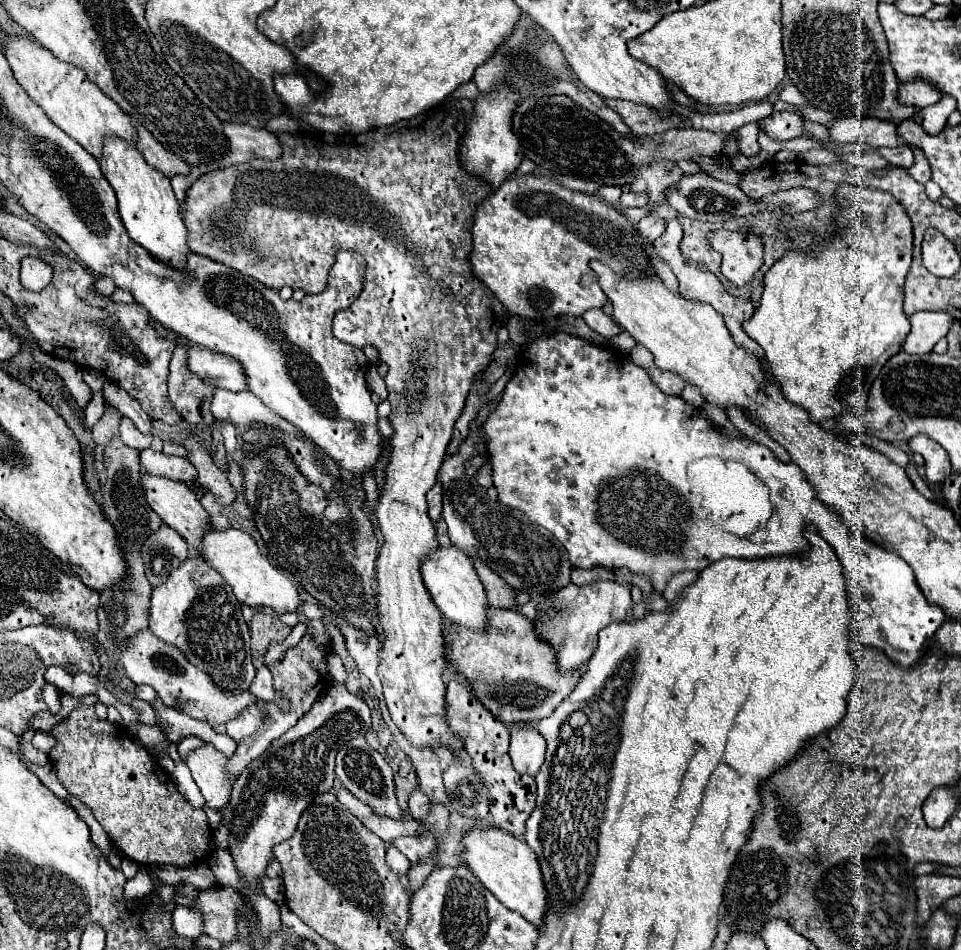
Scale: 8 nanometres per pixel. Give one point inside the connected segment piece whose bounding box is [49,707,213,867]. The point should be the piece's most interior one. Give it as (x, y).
(135, 800)

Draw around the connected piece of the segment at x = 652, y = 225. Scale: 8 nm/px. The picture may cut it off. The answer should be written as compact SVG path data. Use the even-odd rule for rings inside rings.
M647 215L647 217L643 217L637 223L637 227L639 227L639 231L641 231L641 235L645 239L653 241L653 239L657 239L665 231L665 219L661 219L657 215Z

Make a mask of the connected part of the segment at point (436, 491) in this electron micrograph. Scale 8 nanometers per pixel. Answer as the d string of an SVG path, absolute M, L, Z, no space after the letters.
M439 481L427 491L427 505L429 505L429 517L437 521L441 517L441 483Z

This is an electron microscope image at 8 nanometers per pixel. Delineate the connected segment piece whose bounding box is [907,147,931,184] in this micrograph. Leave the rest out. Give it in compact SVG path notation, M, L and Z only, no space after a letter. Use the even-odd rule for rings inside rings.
M917 147L913 150L915 163L907 172L919 183L925 184L931 180L931 169L923 153Z

